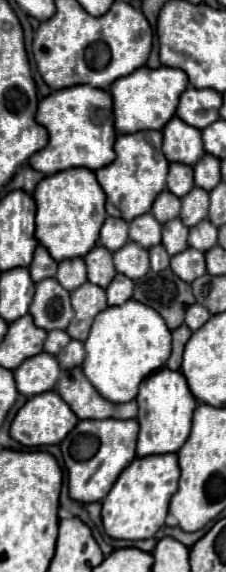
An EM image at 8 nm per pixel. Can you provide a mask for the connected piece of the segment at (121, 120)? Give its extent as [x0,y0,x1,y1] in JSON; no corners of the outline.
[111,66,187,134]

